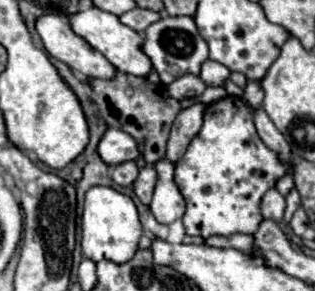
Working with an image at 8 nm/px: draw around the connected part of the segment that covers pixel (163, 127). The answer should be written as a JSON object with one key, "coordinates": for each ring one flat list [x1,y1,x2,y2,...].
{"coordinates":[[118,71,112,79,90,79,90,101,98,105,102,119,108,127,122,129,124,133,132,135,142,149,142,157,146,163,154,165,166,155,166,141,170,133,170,125,174,117,180,113,180,103,166,93,164,85,152,85,144,77,136,77,130,73]]}

